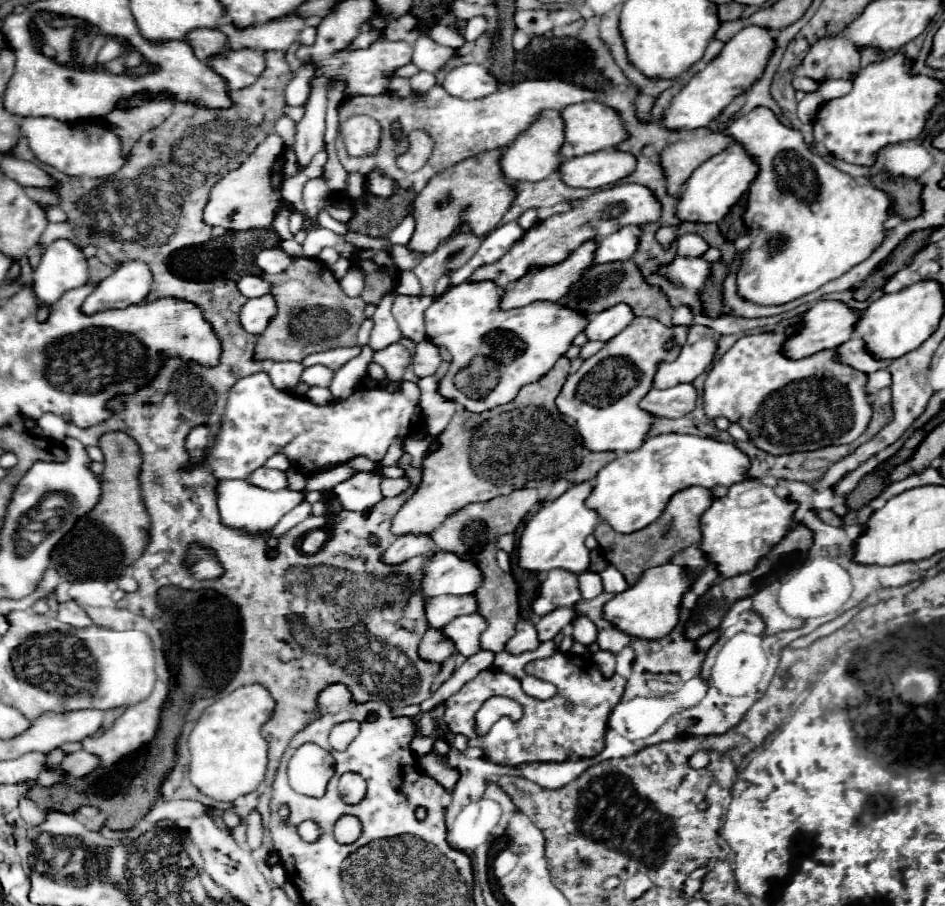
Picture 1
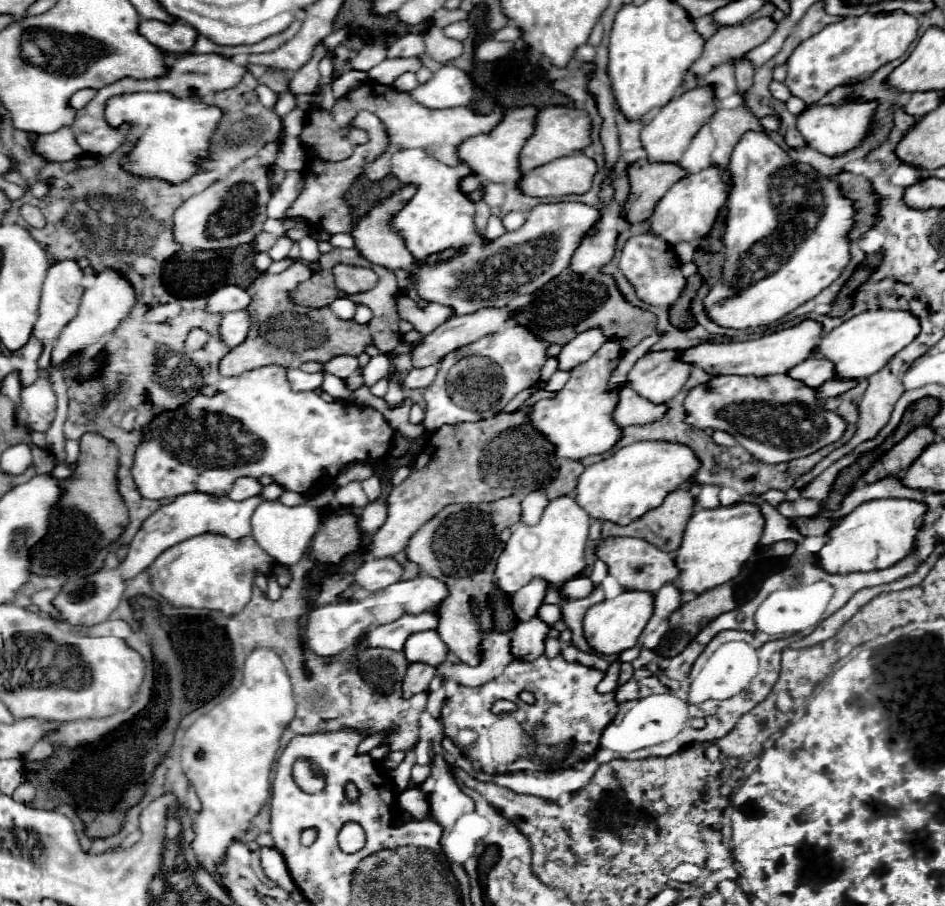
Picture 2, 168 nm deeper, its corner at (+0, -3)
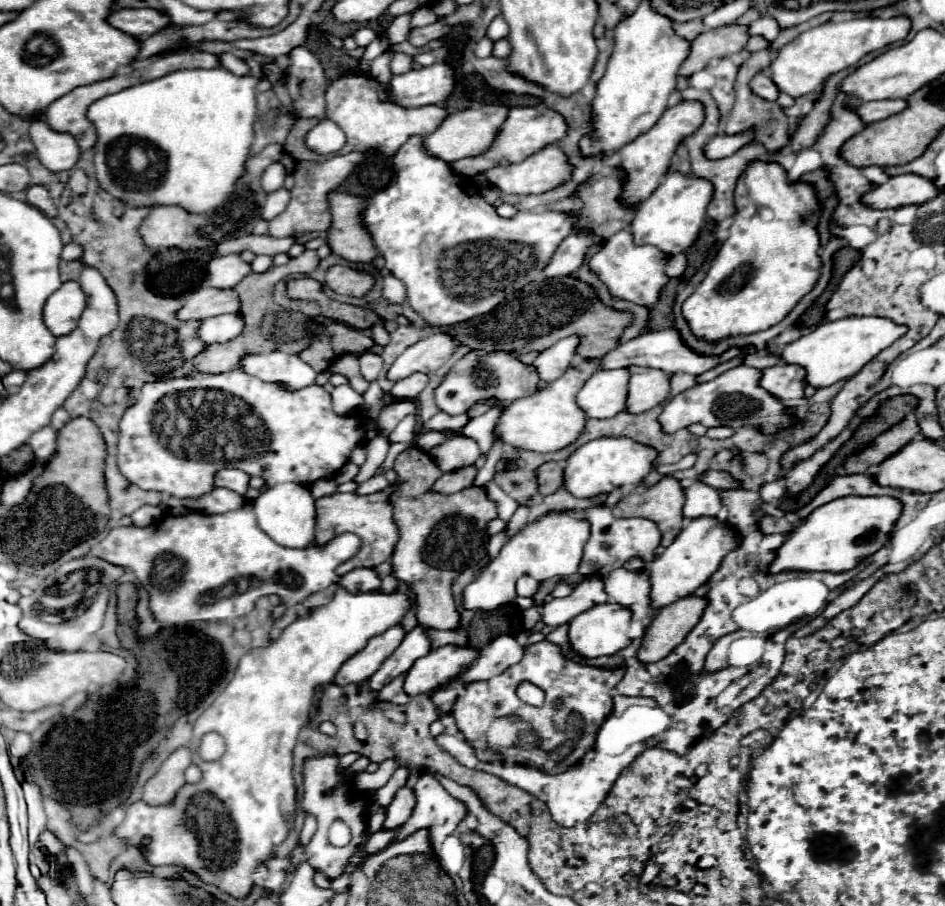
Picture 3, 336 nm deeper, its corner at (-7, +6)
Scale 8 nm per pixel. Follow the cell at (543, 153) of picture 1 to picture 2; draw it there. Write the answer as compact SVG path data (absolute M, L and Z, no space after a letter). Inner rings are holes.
M513 107L513 109L505 111L503 121L499 121L499 125L491 133L469 137L467 141L463 141L463 145L459 145L459 149L457 149L459 161L465 163L471 169L471 173L483 177L485 181L509 183L509 185L517 183L523 175L523 171L519 167L519 153L521 153L527 137L533 133L535 115L537 115L535 107Z

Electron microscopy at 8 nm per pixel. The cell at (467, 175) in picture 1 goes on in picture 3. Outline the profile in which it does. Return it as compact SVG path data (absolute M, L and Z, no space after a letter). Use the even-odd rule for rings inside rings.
M342 192L330 194L332 228L328 232L328 244L332 252L350 262L372 262L378 258L370 230L364 226L364 212L368 202Z

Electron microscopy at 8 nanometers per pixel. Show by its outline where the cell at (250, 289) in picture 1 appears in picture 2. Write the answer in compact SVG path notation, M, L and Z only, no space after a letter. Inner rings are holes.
M227 285L217 289L215 293L209 295L207 299L207 313L229 313L229 311L239 311L245 309L251 303L251 297L245 289L235 287L235 285Z

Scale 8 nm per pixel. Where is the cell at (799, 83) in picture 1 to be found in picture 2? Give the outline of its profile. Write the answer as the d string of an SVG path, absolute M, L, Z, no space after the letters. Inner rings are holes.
M771 81L769 91L771 91L771 95L773 95L777 101L787 101L787 99L791 97L789 89L787 89L783 83L777 83L777 81Z

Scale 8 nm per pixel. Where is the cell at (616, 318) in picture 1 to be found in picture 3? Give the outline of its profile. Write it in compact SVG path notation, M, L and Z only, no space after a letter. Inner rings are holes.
M568 336L566 340L560 340L554 346L550 346L548 350L544 350L534 360L534 366L538 368L540 378L546 382L554 382L558 376L562 376L570 368L572 360L576 356L578 344L580 344L578 336Z

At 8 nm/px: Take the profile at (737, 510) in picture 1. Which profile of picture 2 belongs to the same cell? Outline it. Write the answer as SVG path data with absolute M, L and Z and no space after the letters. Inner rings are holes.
M731 505L717 509L699 509L689 519L681 545L675 551L675 565L679 565L677 587L681 593L703 593L721 583L731 581L741 565L751 559L763 533L763 521L757 507L751 505Z

